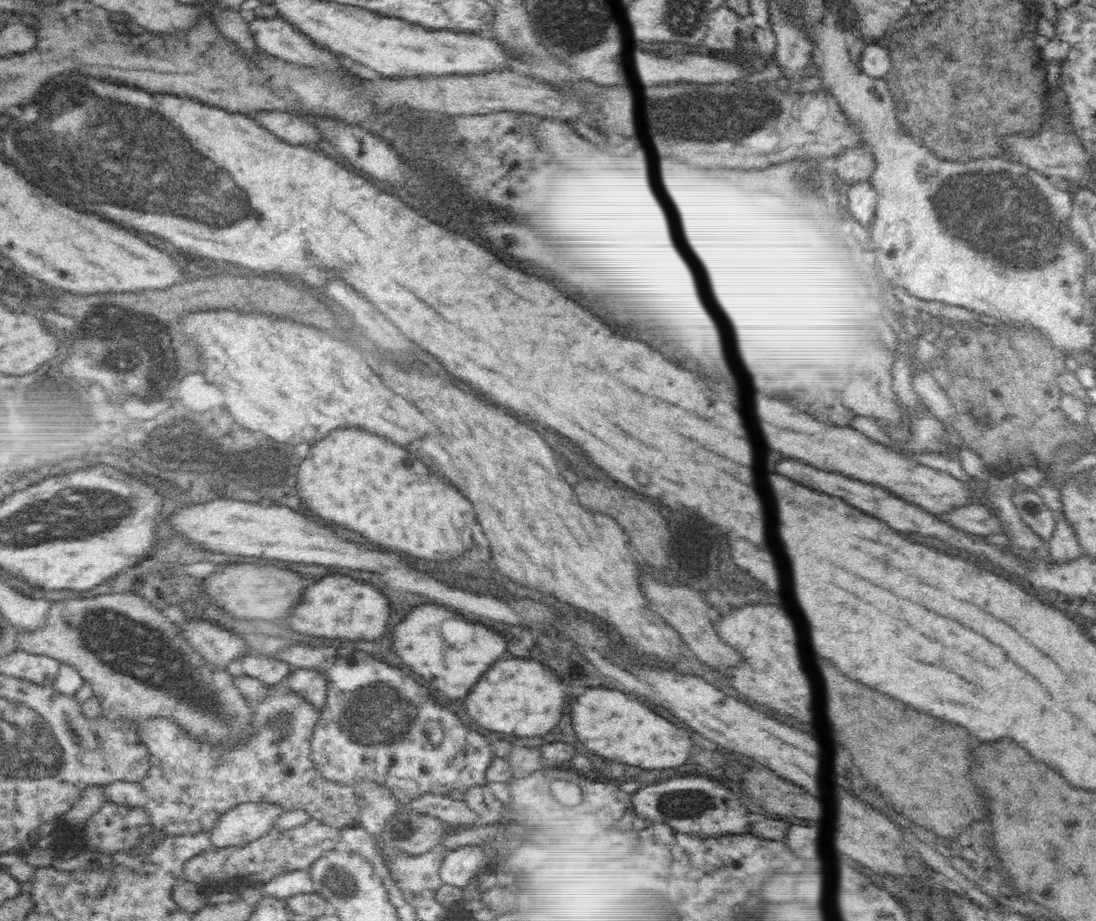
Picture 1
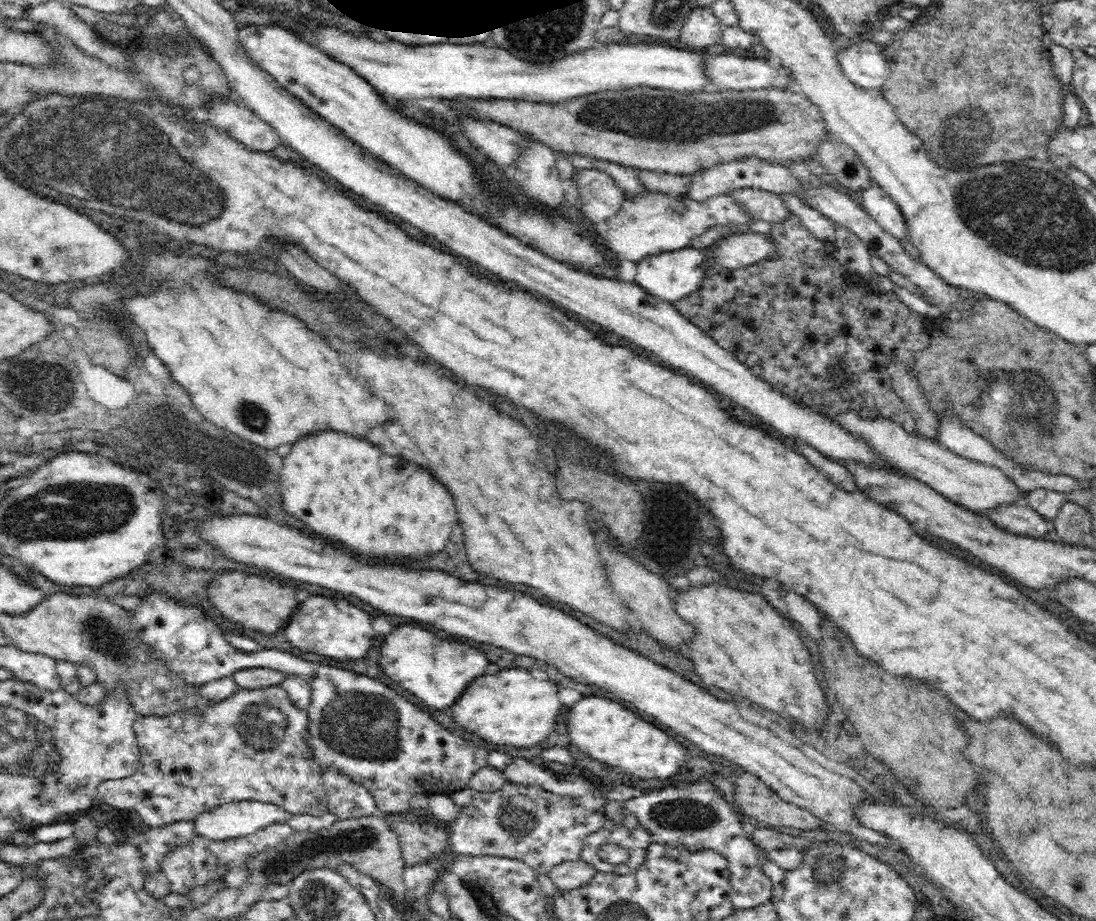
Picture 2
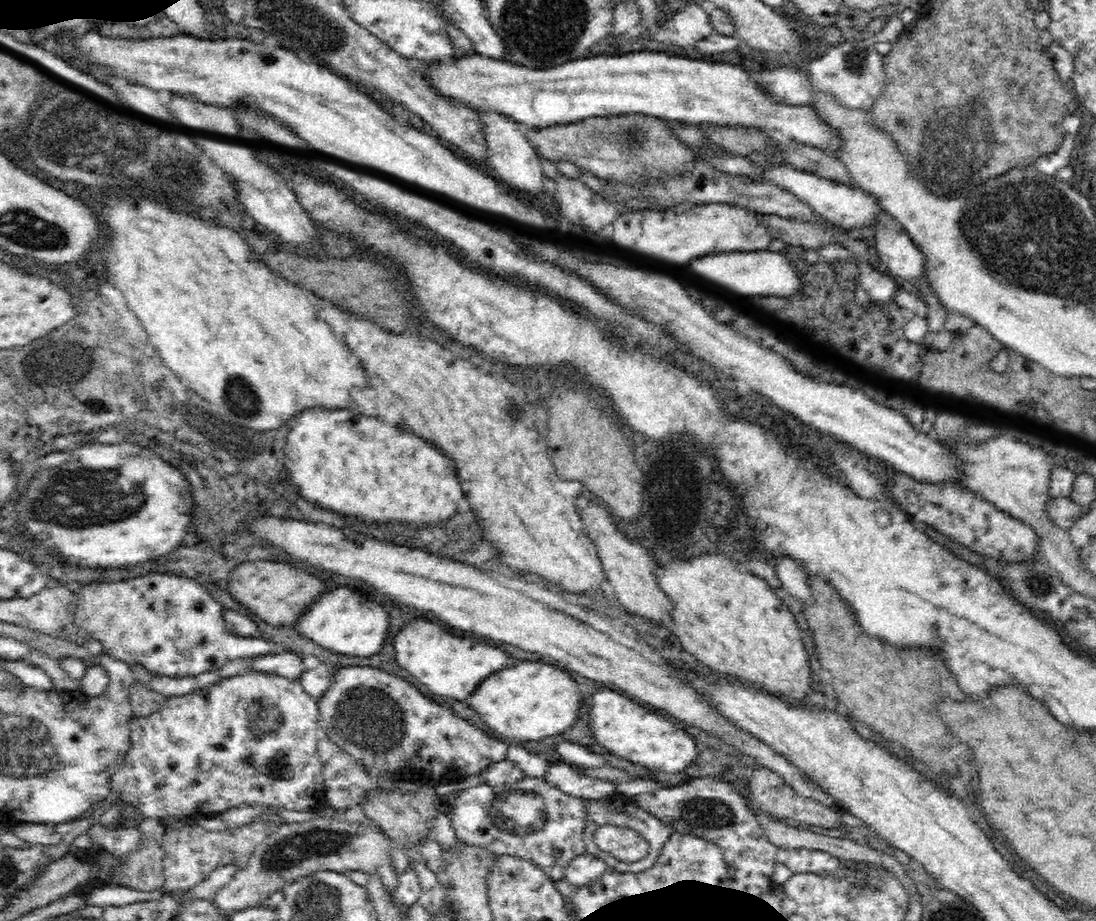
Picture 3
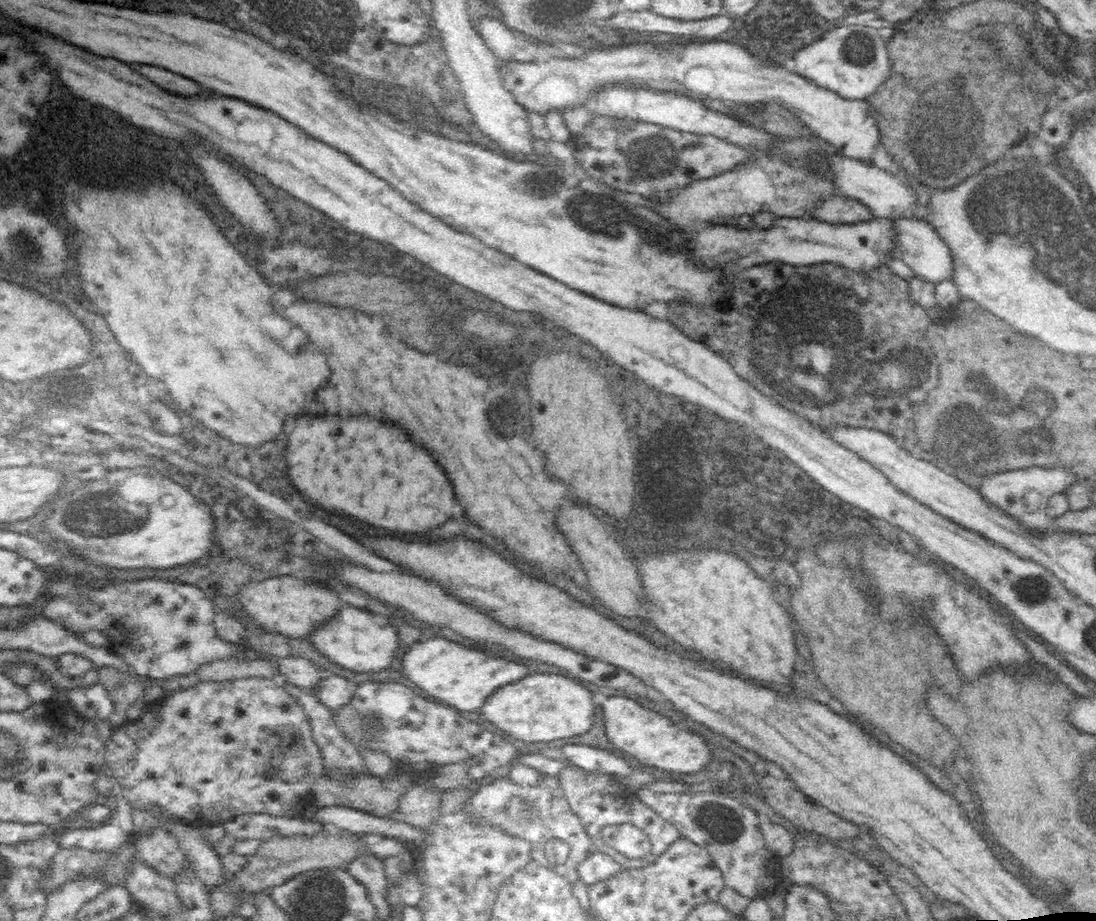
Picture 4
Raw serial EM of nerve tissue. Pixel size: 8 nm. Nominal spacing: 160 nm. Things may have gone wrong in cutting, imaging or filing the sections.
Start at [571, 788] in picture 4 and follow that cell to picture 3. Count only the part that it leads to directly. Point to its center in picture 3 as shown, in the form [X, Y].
[618, 810]

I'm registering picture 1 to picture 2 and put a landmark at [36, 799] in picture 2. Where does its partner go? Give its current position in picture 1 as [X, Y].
[45, 803]

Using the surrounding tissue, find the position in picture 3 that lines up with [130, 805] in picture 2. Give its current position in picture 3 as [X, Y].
[131, 802]

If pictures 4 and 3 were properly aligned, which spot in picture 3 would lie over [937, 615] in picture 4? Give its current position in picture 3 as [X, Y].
[937, 606]

